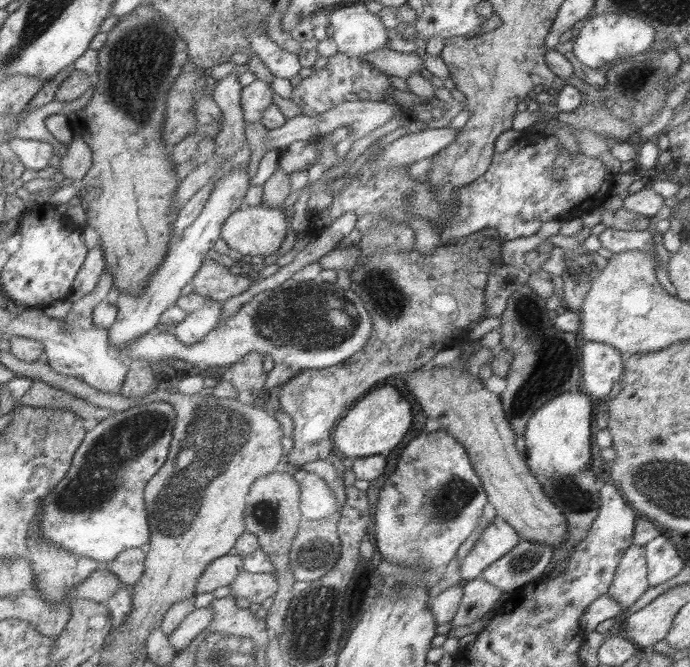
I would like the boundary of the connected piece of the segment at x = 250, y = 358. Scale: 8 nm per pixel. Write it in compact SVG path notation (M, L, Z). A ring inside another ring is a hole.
M249 352L229 366L226 379L235 392L247 390L249 393L256 393L257 390L261 390L267 377L267 373L262 370L262 361L261 354Z

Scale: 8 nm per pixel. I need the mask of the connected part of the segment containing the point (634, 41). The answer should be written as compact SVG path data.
M601 12L593 18L585 18L583 26L573 40L572 52L575 58L589 68L603 70L606 66L641 54L649 48L653 40L653 27L637 17L617 15L612 12Z

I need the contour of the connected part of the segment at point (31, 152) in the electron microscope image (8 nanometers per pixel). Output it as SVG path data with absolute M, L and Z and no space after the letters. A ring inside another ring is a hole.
M14 137L7 143L25 168L26 173L38 171L48 166L52 157L52 147L37 140L20 140Z

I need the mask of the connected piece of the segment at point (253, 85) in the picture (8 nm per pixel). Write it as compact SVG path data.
M255 79L240 92L240 106L245 124L257 124L261 113L271 103L273 91L263 80Z

